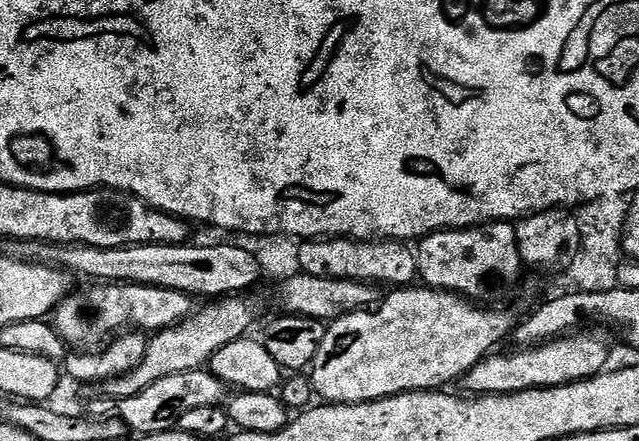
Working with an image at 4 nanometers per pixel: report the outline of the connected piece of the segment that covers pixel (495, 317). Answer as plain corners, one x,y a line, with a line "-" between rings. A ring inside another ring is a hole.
424,285
397,289
386,294
372,309
356,311
332,320
325,328
323,345
315,353
311,378
313,390
325,403
370,403
405,391
431,391
444,383
460,380
472,367
490,354
515,331
515,318
505,309
478,305
451,291
438,291

